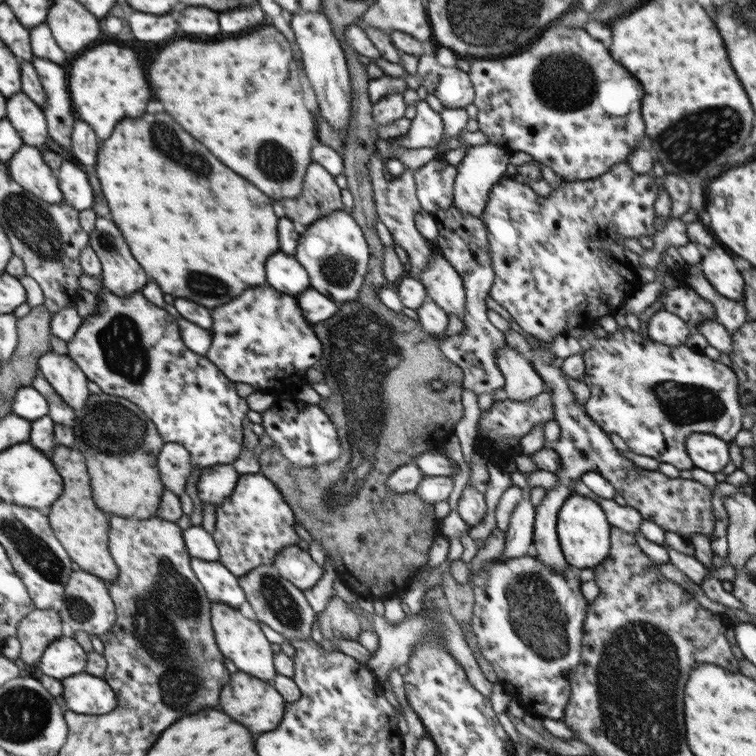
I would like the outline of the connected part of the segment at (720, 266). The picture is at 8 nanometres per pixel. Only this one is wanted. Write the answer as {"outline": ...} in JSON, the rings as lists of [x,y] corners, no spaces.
{"outline":[[[712,246],[704,255],[700,267],[712,288],[728,300],[739,301],[744,296],[744,280],[736,270],[730,254],[722,246]]]}

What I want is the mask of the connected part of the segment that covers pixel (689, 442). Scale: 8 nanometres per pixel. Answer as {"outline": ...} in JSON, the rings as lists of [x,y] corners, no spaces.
{"outline":[[[692,433],[686,439],[686,450],[694,467],[706,472],[720,472],[731,460],[729,443],[713,434]]]}

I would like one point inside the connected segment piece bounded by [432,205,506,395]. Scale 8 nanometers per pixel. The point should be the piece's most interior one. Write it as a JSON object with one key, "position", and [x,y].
{"position":[462,239]}

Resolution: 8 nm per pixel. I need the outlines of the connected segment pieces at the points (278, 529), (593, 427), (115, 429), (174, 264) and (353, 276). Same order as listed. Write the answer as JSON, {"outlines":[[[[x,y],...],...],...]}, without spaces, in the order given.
{"outlines":[[[[262,473],[240,475],[232,494],[222,500],[216,508],[216,523],[213,538],[219,551],[219,562],[237,578],[245,576],[249,570],[262,565],[273,565],[276,554],[286,546],[298,546],[302,536],[293,510],[284,500],[283,494],[274,482],[270,482]]],[[[536,339],[536,342],[537,346],[532,346],[531,349],[534,354],[531,364],[538,372],[538,376],[544,380],[546,389],[552,392],[554,419],[560,424],[561,430],[560,438],[552,448],[560,455],[562,468],[556,472],[558,484],[546,492],[542,502],[536,507],[533,538],[536,547],[535,558],[554,573],[562,573],[569,568],[557,534],[558,511],[572,494],[572,483],[576,479],[581,479],[582,474],[586,472],[601,474],[614,486],[616,493],[624,497],[628,506],[636,508],[644,519],[652,520],[665,532],[676,532],[689,542],[694,534],[711,536],[716,522],[712,511],[713,491],[694,479],[670,478],[659,470],[642,469],[632,462],[630,455],[618,451],[606,431],[598,426],[598,423],[586,414],[585,407],[576,401],[572,389],[566,383],[560,359],[545,346],[546,341]]],[[[93,394],[88,404],[76,411],[74,428],[77,449],[90,462],[90,478],[94,478],[94,502],[111,516],[146,520],[158,512],[165,490],[158,470],[158,453],[164,440],[156,425],[130,399],[106,394]]],[[[144,114],[118,122],[114,138],[108,138],[98,150],[96,174],[110,214],[114,222],[122,226],[134,258],[164,294],[216,308],[240,296],[246,288],[266,286],[264,264],[266,258],[278,250],[278,218],[272,212],[270,198],[216,160],[198,140],[174,124],[168,114]]],[[[335,211],[303,227],[293,256],[308,272],[311,287],[332,302],[347,303],[360,296],[368,272],[370,250],[363,230],[351,211]]]]}

